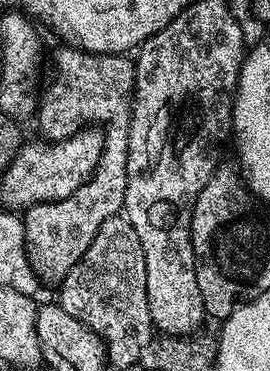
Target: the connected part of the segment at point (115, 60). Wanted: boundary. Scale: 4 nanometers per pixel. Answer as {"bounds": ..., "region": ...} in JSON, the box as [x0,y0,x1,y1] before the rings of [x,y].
{"bounds":[24,44,135,287],"region":[[[68,44],[60,47],[62,50],[53,58],[53,75],[50,76],[50,86],[40,91],[35,119],[41,129],[40,137],[50,142],[62,142],[63,139],[78,134],[90,124],[109,122],[103,126],[105,135],[105,151],[101,153],[99,164],[93,170],[93,177],[71,196],[58,202],[40,202],[24,211],[25,251],[27,260],[35,272],[38,283],[56,287],[79,264],[79,260],[91,248],[91,240],[95,240],[95,232],[104,224],[105,219],[118,217],[122,213],[127,192],[127,152],[129,150],[129,115],[133,109],[133,80],[135,77],[135,62],[132,57],[124,54],[92,54],[86,50],[78,50]]]}

